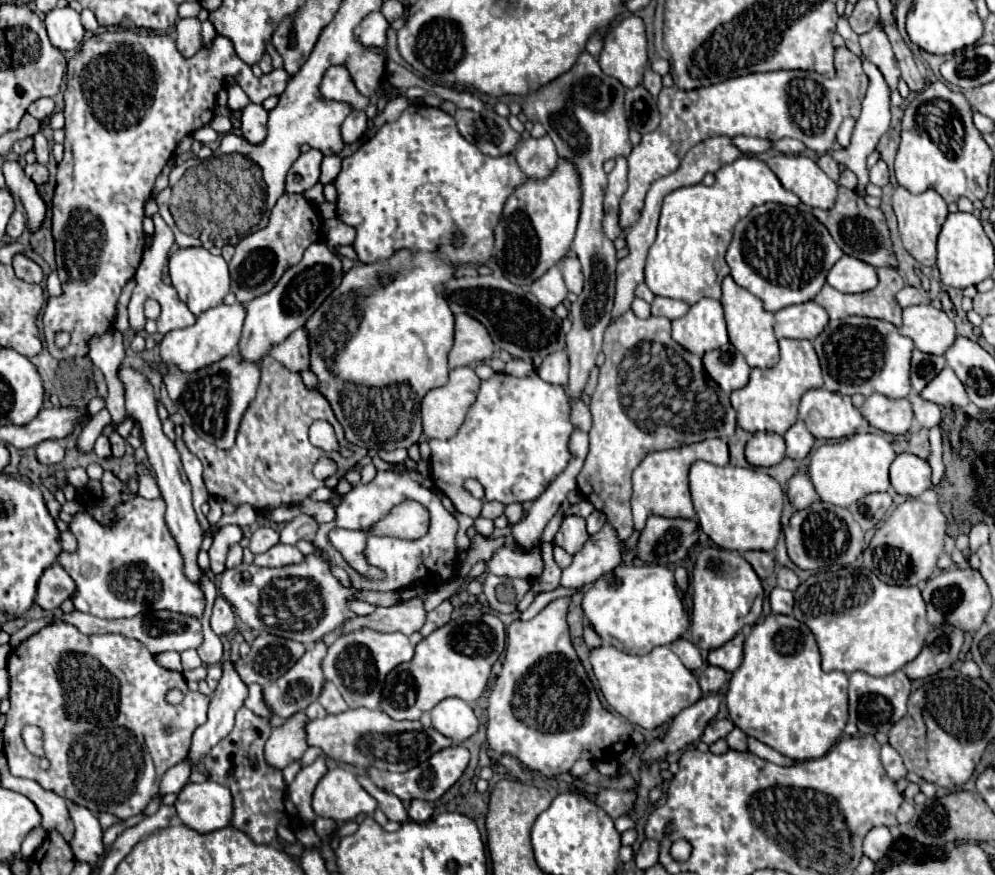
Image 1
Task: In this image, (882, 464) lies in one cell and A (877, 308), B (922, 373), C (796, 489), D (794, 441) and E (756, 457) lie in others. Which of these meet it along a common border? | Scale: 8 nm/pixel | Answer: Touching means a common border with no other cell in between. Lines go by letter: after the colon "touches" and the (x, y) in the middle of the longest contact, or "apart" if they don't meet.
A: apart
B: apart
C: touches (811, 482)
D: touches (811, 451)
E: apart

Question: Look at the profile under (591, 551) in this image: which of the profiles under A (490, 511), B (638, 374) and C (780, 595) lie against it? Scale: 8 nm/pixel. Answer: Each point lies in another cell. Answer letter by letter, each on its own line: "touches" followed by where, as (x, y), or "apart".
A: apart
B: touches (615, 531)
C: apart

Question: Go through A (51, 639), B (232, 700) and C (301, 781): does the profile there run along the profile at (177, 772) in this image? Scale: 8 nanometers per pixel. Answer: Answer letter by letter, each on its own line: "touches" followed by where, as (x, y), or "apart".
A: touches (167, 770)
B: touches (190, 762)
C: apart

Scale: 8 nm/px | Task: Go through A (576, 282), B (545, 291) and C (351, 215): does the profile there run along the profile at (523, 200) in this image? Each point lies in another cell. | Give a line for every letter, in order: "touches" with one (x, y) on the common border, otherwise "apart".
A: touches (563, 257)
B: touches (542, 274)
C: touches (500, 218)

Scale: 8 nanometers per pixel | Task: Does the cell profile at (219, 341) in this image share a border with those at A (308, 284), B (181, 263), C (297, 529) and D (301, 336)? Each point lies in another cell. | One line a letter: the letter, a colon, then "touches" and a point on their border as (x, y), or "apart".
A: touches (242, 328)
B: touches (209, 308)
C: apart
D: apart

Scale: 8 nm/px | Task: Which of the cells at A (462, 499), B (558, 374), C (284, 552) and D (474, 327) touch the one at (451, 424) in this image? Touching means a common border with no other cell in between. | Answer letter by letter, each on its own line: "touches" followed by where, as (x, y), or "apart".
A: touches (464, 418)
B: apart
C: apart
D: touches (461, 366)

